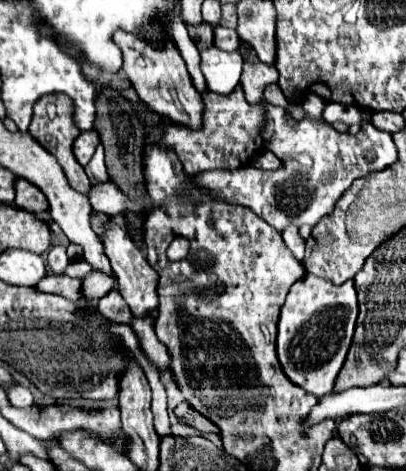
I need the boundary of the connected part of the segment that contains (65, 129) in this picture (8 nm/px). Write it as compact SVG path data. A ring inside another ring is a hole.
M44 95L42 99L36 101L34 117L32 117L32 123L30 123L30 135L48 153L52 153L58 159L58 163L64 169L66 179L68 179L72 189L76 189L78 193L90 191L90 181L84 173L84 167L74 159L74 153L72 153L72 143L80 135L80 131L78 131L78 127L74 127L74 121L70 119L70 99L68 99L68 95Z

